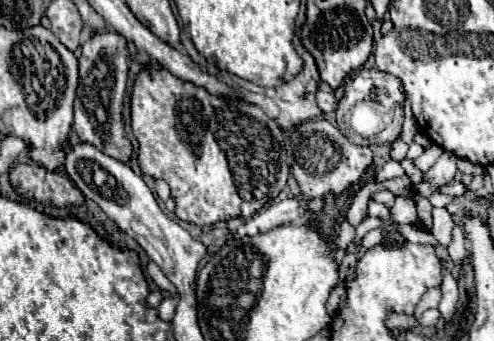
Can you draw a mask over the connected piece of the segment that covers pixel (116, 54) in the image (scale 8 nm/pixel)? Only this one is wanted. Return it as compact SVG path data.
M99 32L83 44L83 54L79 58L79 88L75 100L75 122L73 130L77 136L93 144L103 154L129 162L133 156L133 144L125 132L123 120L123 98L127 88L127 50L125 38L115 32Z

